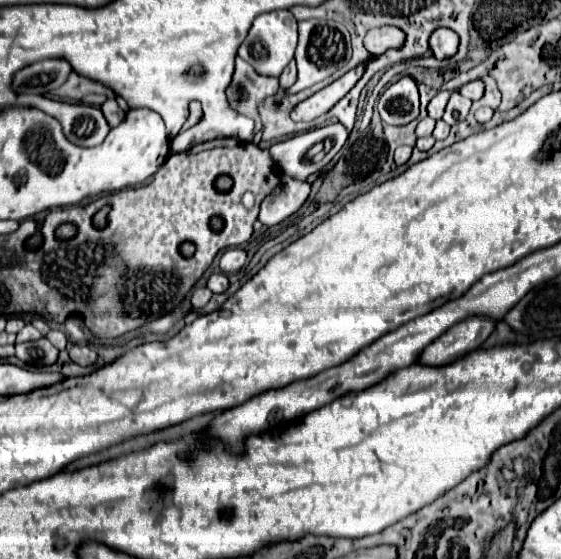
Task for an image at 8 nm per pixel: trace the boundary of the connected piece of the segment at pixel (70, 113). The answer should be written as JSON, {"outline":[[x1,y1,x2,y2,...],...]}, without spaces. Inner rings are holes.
{"outline":[[49,102,41,106,37,104,37,108,43,108,43,112,61,120,65,136,77,146,99,146,111,130,101,108,95,106]]}

